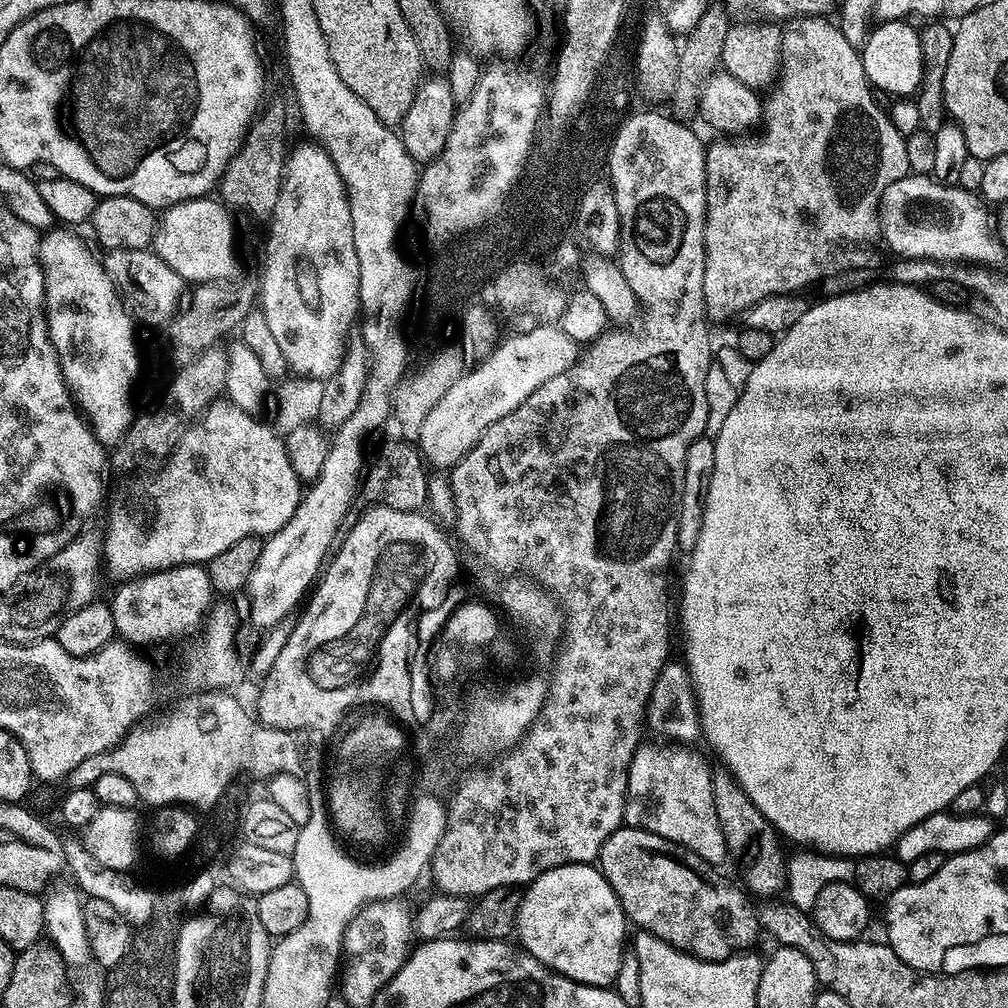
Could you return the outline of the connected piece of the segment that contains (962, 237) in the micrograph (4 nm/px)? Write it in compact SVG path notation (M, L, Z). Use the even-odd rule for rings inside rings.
M909 174L890 185L882 196L882 240L900 258L1000 266L996 264L1003 262L1006 248L998 235L997 221L987 210L985 201L975 192L928 174Z

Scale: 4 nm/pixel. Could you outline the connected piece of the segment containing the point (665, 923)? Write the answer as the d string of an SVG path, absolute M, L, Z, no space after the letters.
M622 826L617 832L610 834L600 851L598 867L614 890L625 917L637 929L662 938L670 946L688 953L689 956L696 956L699 960L729 960L737 954L747 953L751 949L748 947L762 936L757 909L752 909L752 900L743 887L735 888L720 873L723 871L719 867L698 858L698 854L694 854L689 848L647 832L645 828Z

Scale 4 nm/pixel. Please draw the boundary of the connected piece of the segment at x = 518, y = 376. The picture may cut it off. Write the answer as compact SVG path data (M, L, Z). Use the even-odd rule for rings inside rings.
M547 324L529 332L516 332L505 344L499 344L495 345L497 348L473 372L468 370L458 377L454 386L450 386L450 390L446 390L446 394L438 398L430 414L426 414L426 418L418 425L420 432L418 448L429 465L432 463L434 467L445 470L455 468L457 462L476 445L478 438L482 438L482 434L490 425L498 422L498 418L506 418L506 414L518 410L518 406L522 406L522 402L526 402L526 398L542 382L554 378L554 374L564 372L578 359L578 345L556 324Z

